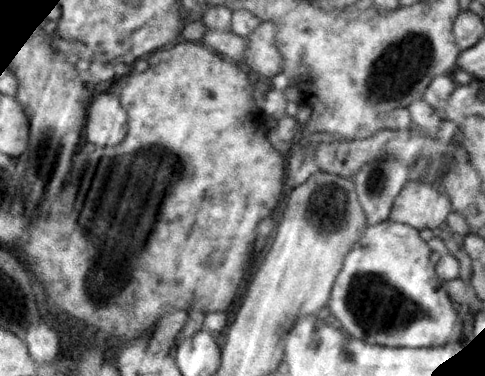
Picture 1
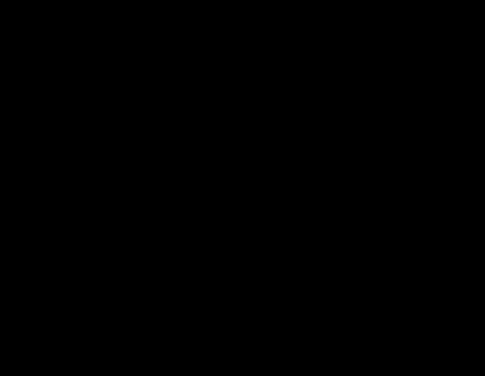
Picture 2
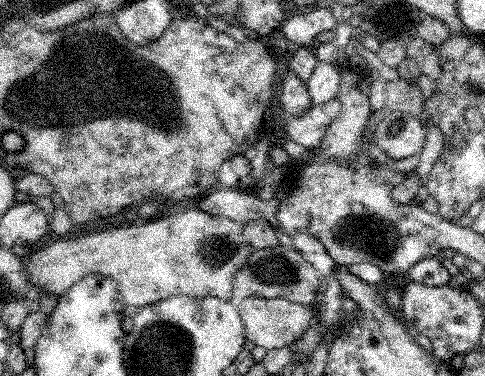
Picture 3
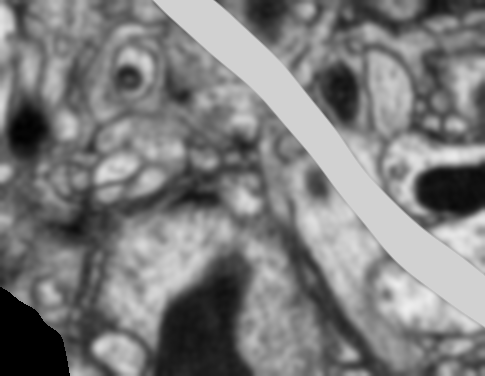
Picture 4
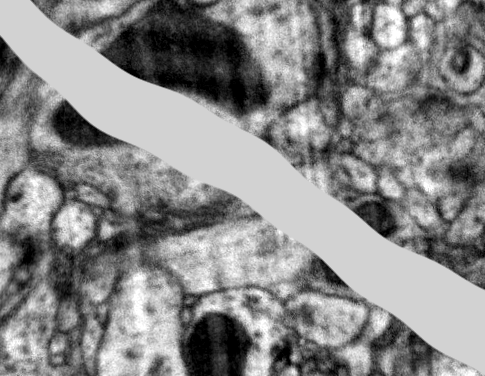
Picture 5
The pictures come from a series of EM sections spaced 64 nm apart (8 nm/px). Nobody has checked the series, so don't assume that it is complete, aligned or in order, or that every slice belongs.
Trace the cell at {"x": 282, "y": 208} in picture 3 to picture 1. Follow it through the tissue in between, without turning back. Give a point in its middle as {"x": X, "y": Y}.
{"x": 354, "y": 69}

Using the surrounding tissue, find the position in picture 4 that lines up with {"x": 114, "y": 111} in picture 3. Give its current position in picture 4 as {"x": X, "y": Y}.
{"x": 226, "y": 347}

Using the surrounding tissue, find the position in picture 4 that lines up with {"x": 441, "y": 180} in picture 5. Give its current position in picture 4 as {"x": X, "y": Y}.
{"x": 277, "y": 26}

